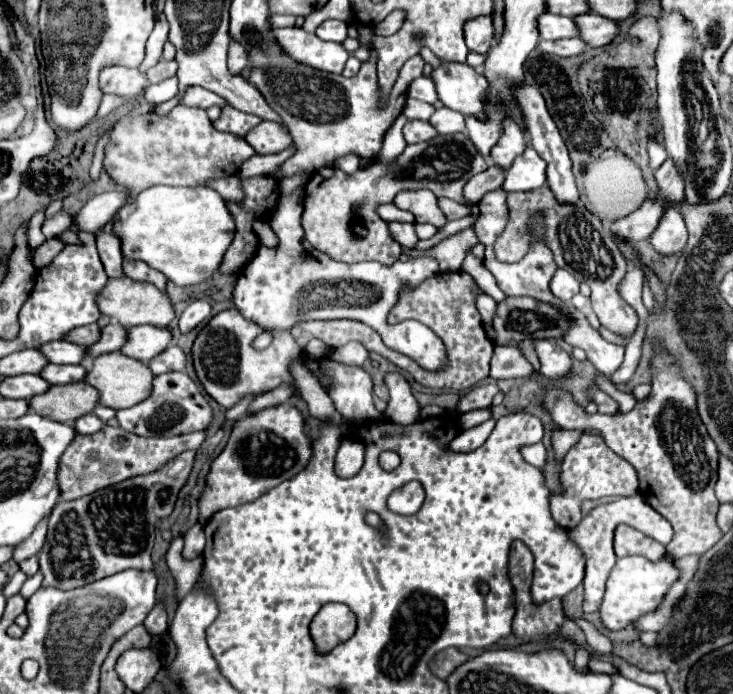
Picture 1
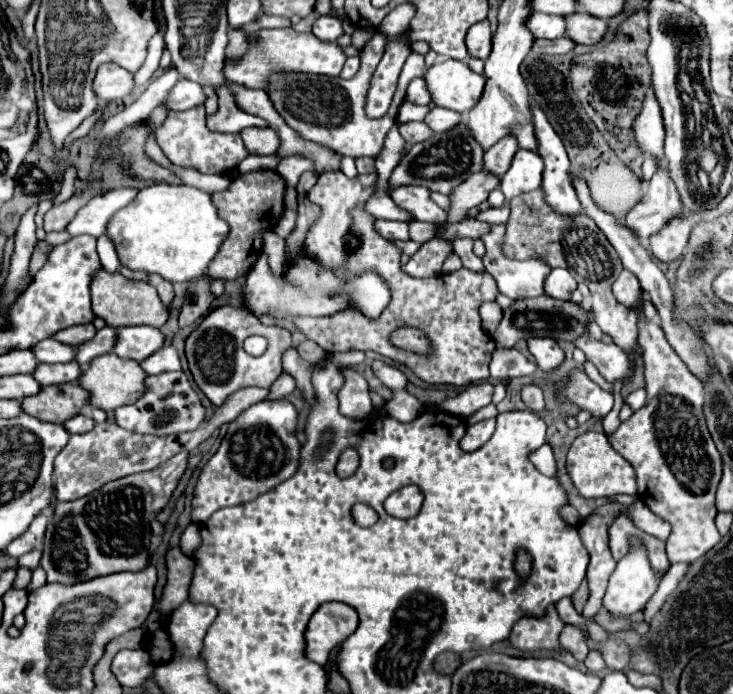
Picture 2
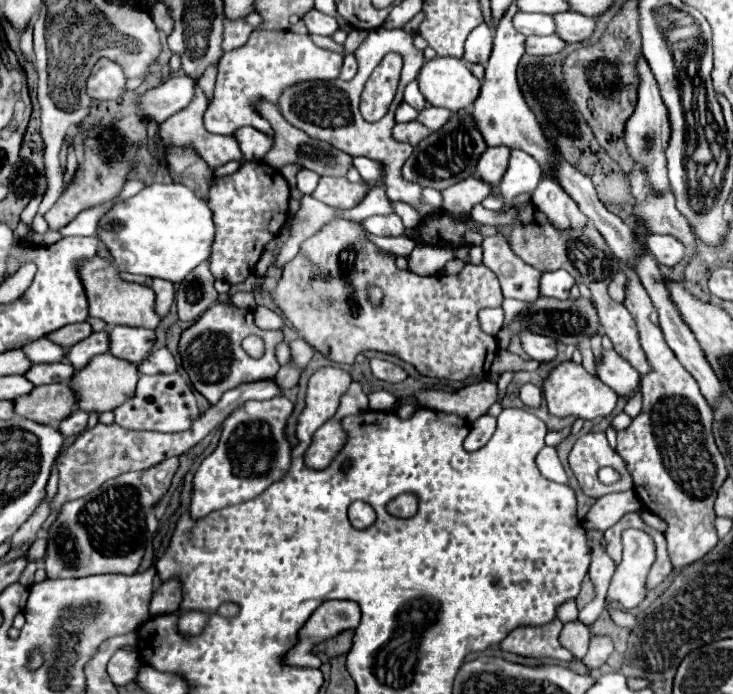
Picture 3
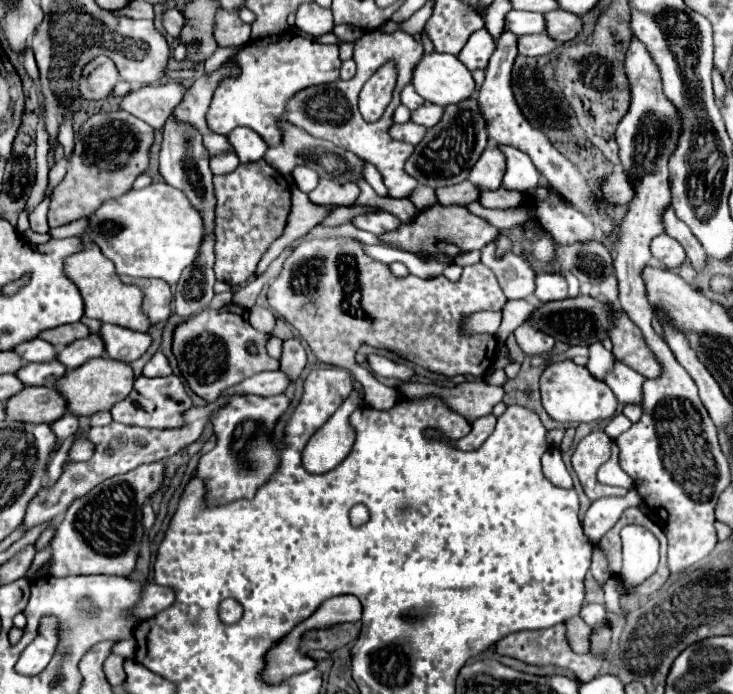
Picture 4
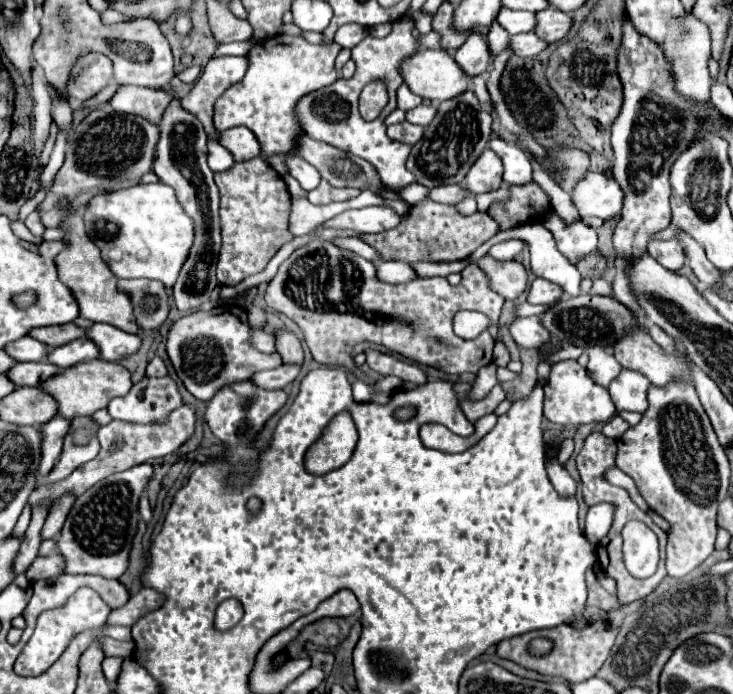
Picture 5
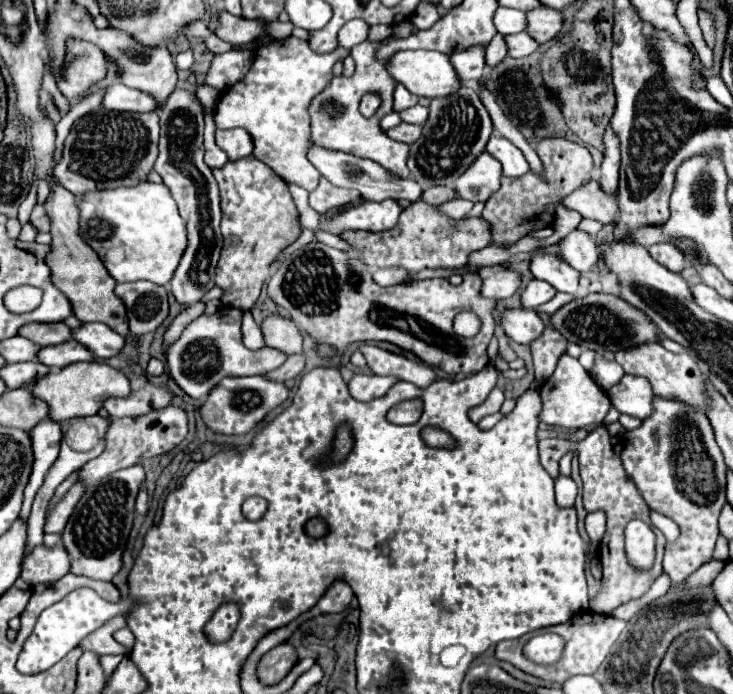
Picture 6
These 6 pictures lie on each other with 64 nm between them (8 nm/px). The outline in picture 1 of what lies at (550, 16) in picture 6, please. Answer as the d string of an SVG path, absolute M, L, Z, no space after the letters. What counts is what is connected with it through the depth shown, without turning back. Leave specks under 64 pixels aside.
M592 12L580 14L574 20L576 20L576 28L580 28L580 38L592 48L602 48L610 44L612 38L618 34L618 22Z

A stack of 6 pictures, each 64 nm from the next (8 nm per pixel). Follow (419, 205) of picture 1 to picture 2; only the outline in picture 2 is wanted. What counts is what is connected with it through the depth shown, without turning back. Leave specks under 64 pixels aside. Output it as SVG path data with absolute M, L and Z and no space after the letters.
M404 186L404 188L392 190L390 196L392 196L392 200L400 208L408 210L410 214L414 214L416 220L432 222L432 224L446 222L446 212L430 200L430 192L426 188L420 188L420 186Z

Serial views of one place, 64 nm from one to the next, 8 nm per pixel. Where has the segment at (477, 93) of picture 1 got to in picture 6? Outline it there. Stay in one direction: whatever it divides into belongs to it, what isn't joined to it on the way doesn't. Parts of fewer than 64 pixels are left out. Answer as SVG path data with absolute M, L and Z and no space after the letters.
M406 50L388 58L388 72L412 94L442 98L460 88L460 80L442 52Z

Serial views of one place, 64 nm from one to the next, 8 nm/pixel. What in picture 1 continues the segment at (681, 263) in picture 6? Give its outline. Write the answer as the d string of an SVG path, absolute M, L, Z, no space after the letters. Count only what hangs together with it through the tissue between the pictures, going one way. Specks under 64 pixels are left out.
M668 208L666 214L662 216L658 228L650 236L650 242L652 242L654 250L662 256L678 254L688 242L688 230L686 230L682 212Z

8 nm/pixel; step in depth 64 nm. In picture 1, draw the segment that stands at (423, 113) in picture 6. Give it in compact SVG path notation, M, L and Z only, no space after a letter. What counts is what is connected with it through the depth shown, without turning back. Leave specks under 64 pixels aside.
M438 108L430 116L430 124L440 132L440 134L456 134L464 130L464 116L460 112L454 112L450 108Z

